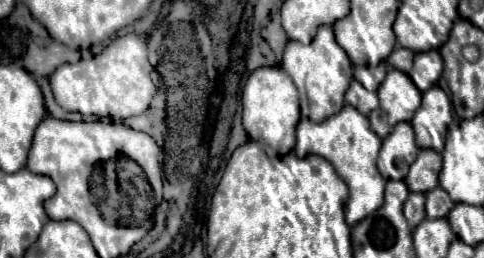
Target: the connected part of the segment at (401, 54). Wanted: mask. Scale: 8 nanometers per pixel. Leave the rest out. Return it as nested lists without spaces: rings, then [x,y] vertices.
[[[397,48],[397,50],[393,50],[393,54],[389,56],[389,66],[409,74],[411,68],[413,68],[413,56],[415,56],[415,54],[409,52],[407,48]]]

